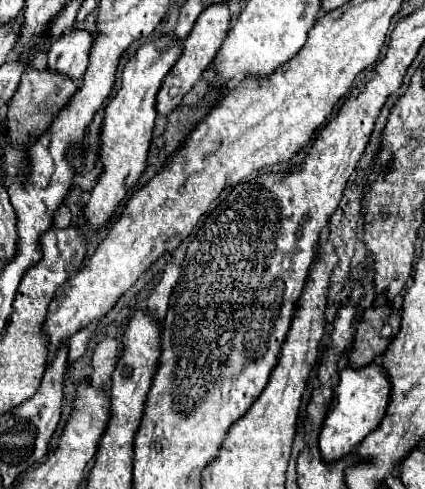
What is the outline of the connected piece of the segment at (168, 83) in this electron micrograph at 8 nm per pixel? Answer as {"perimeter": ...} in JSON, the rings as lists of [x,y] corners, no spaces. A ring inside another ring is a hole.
{"perimeter":[[[223,3],[207,7],[199,15],[199,19],[195,21],[195,27],[191,29],[189,37],[183,41],[183,53],[181,53],[181,57],[177,59],[177,63],[171,67],[171,71],[165,75],[165,79],[161,83],[161,89],[157,93],[157,113],[159,115],[173,113],[181,105],[185,93],[189,93],[193,89],[195,81],[203,75],[203,71],[209,67],[209,63],[213,61],[215,53],[219,51],[219,47],[221,47],[221,43],[223,43],[223,39],[227,35],[227,29],[229,29],[229,19],[231,19],[229,7],[223,5]]]}

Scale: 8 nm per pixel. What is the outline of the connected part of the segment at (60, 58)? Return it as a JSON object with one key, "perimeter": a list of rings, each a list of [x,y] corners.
{"perimeter":[[[69,31],[49,45],[47,67],[49,71],[69,75],[77,81],[87,69],[87,55],[93,39],[87,31]]]}

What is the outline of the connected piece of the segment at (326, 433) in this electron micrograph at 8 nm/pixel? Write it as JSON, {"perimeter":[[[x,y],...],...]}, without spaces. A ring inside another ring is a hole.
{"perimeter":[[[367,365],[361,369],[345,367],[339,375],[339,383],[333,391],[333,399],[327,407],[327,417],[319,433],[319,449],[325,463],[335,463],[349,453],[381,423],[389,403],[389,381],[381,365]]]}

